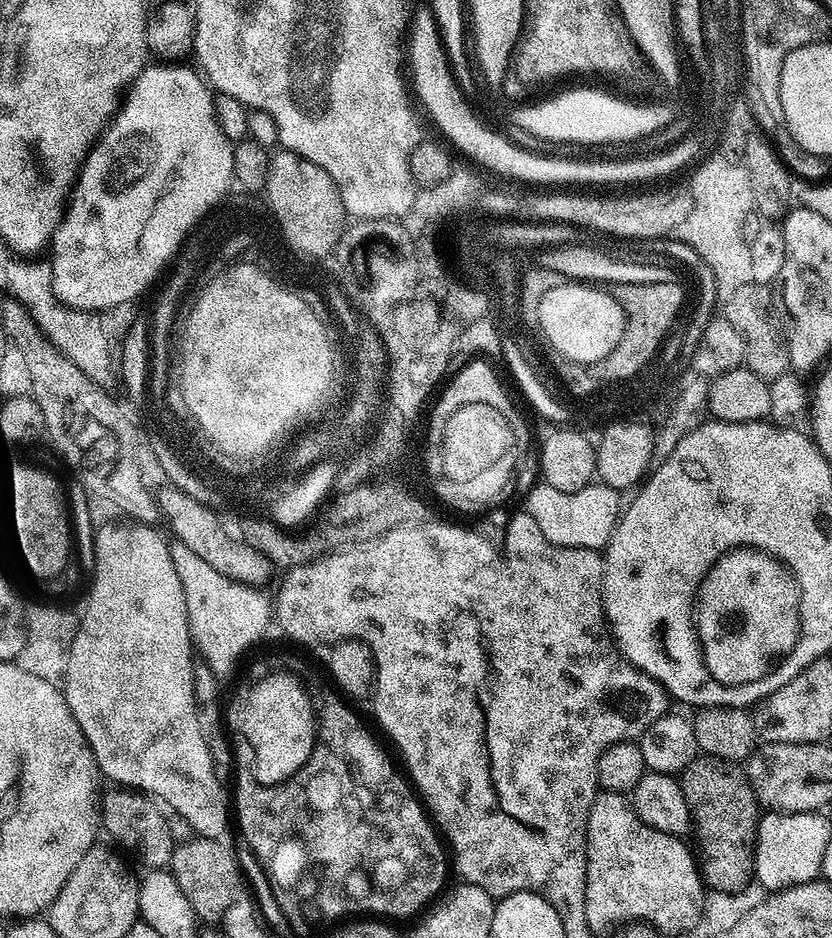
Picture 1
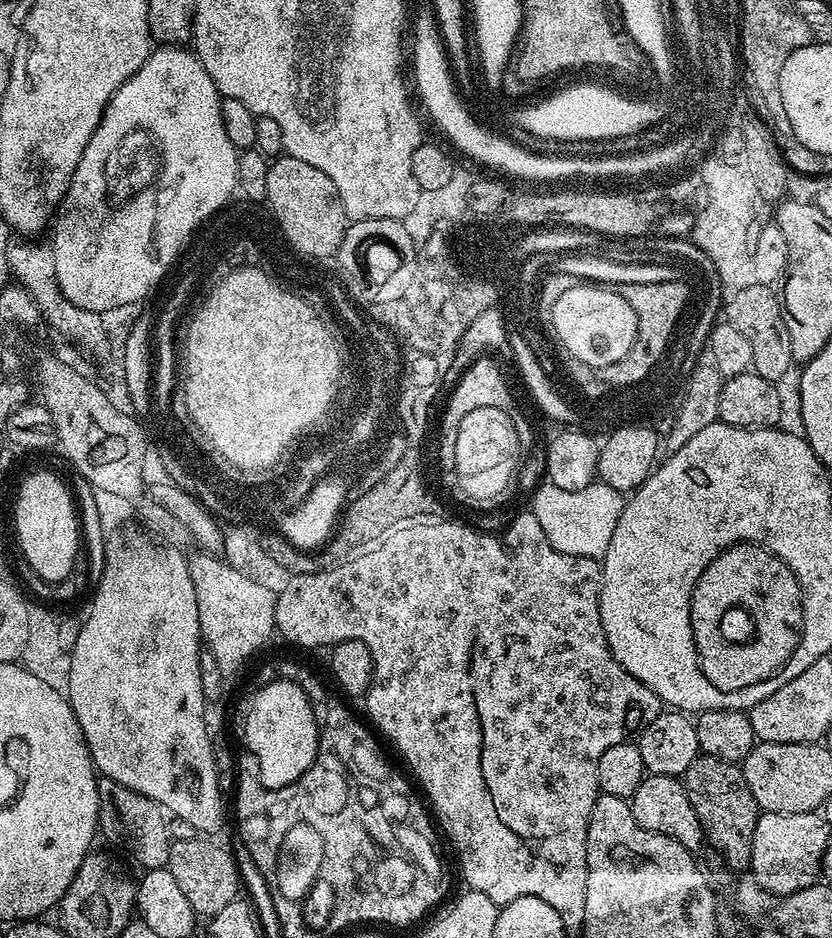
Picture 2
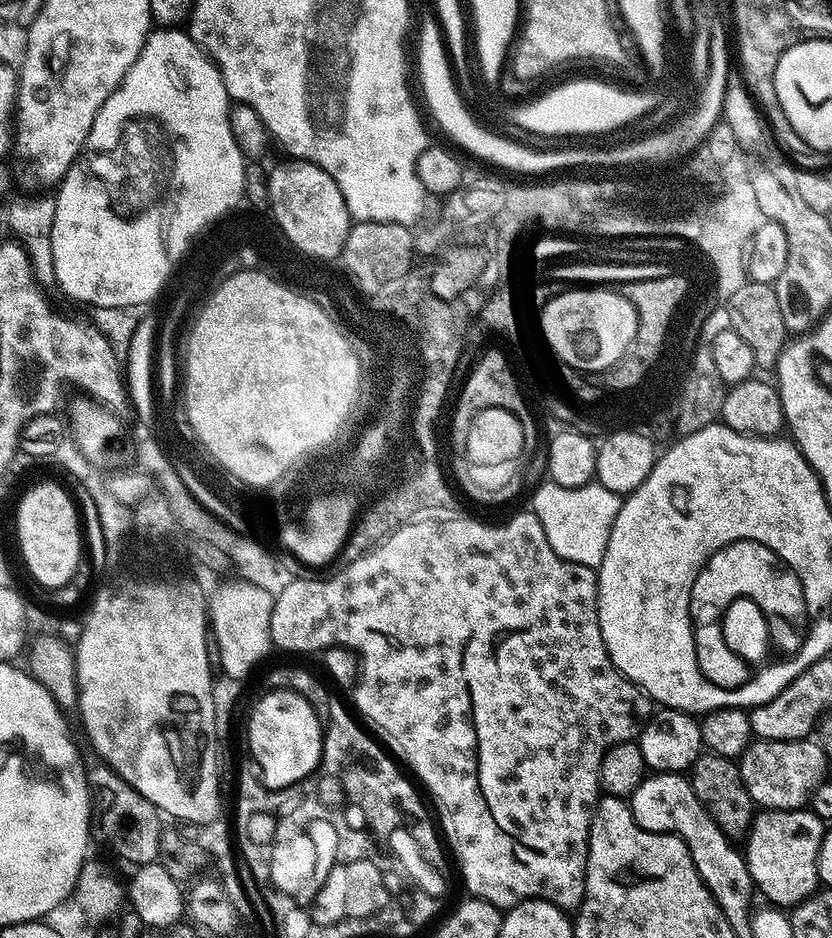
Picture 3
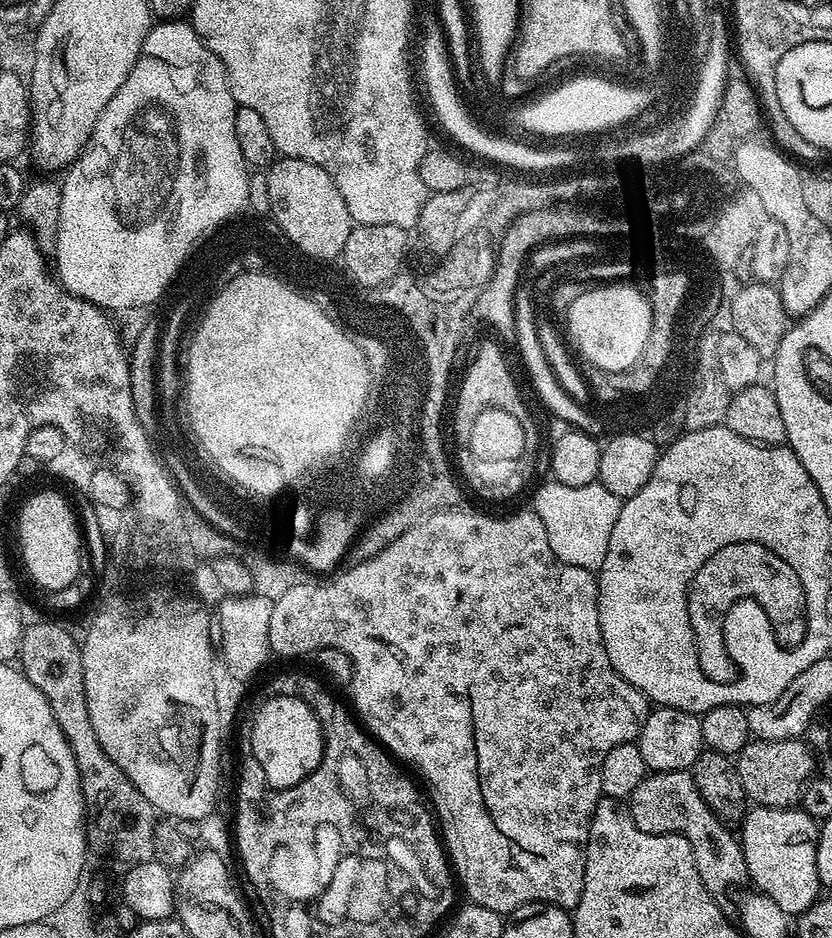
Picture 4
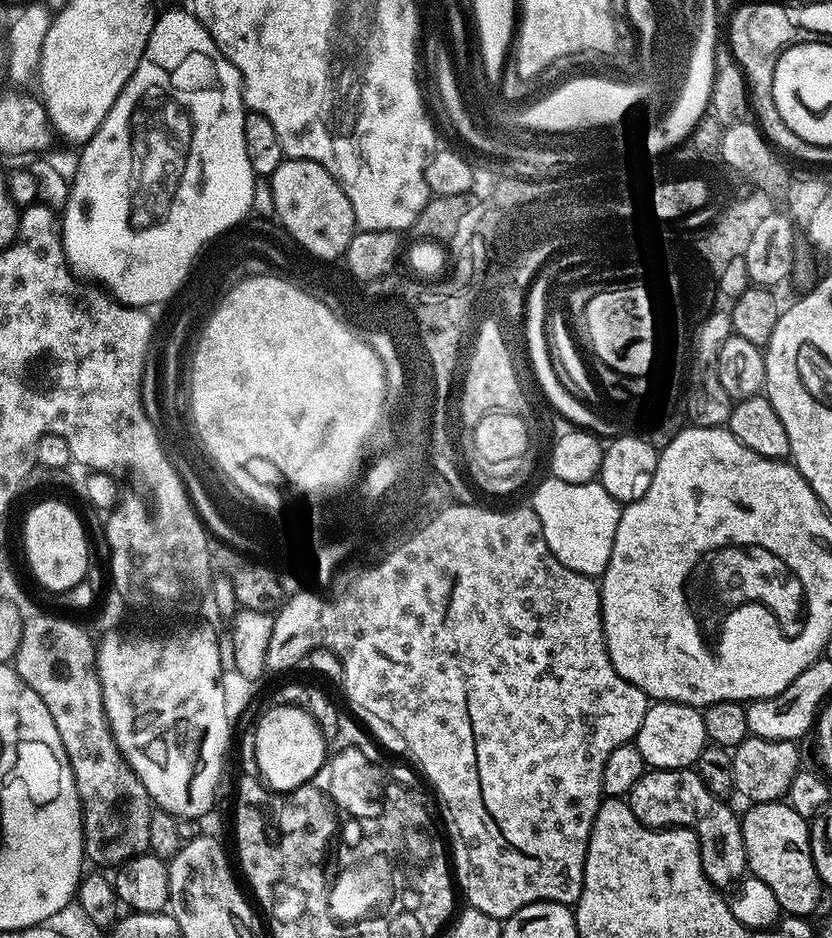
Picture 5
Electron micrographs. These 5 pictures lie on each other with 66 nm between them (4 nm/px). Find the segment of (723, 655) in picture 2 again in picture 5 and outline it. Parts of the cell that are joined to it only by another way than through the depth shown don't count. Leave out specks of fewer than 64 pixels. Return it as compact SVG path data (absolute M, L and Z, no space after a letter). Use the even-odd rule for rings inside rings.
M732 545L717 549L709 562L712 594L716 603L725 608L745 603L761 604L768 608L770 614L774 614L784 636L796 636L803 630L806 615L804 587L790 566L778 558L778 554L770 554L770 550L756 545Z

